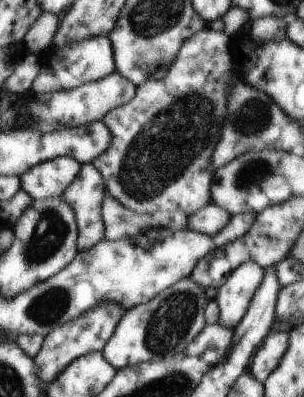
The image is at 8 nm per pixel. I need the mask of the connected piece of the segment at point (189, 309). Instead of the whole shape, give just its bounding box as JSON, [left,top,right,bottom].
[103,277,204,369]

